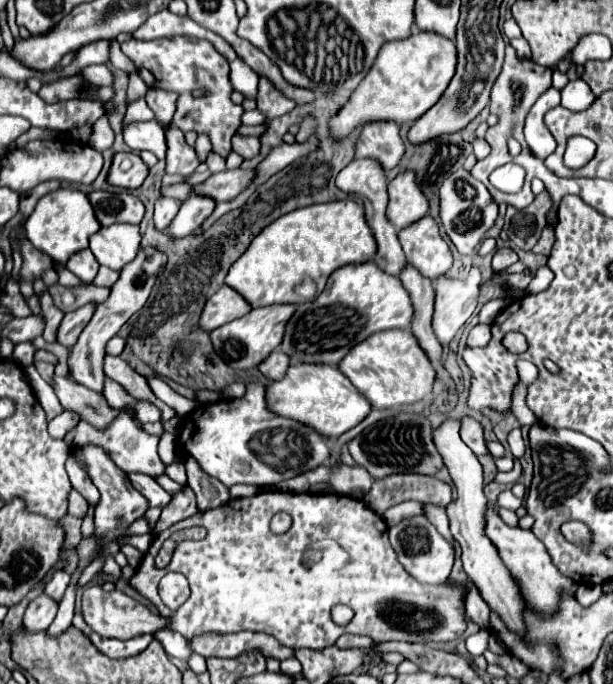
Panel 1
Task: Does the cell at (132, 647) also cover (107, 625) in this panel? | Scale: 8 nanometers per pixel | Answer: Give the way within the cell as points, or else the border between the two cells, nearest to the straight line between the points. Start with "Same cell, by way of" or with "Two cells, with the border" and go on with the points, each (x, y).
Two cells, with the border (81, 613), (84, 616), (85, 622), (98, 635), (103, 635), (104, 637), (128, 640), (136, 638), (138, 635), (153, 634)

